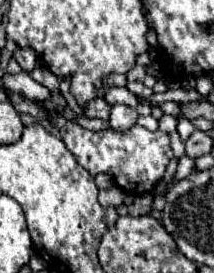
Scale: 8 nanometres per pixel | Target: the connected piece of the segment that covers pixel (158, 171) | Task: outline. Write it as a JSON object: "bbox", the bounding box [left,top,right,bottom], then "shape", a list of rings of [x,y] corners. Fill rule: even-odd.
{"bbox":[49,115,173,195],"shape":[[[51,115],[49,121],[61,131],[61,139],[65,147],[73,153],[79,165],[83,165],[91,175],[107,173],[125,193],[129,195],[143,195],[151,193],[155,185],[163,179],[165,169],[173,157],[173,151],[169,147],[169,133],[163,131],[149,131],[145,127],[133,125],[129,131],[89,131],[79,127],[73,121],[67,121],[65,117]]]}

